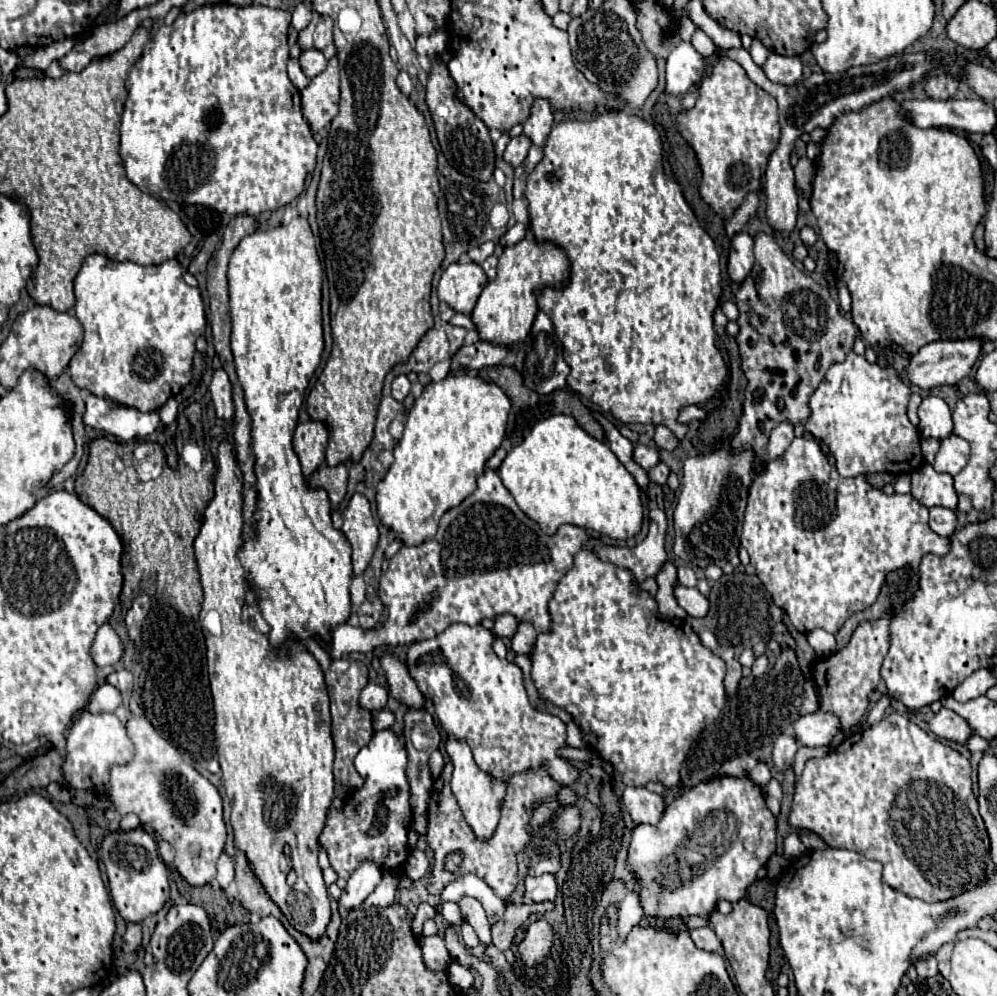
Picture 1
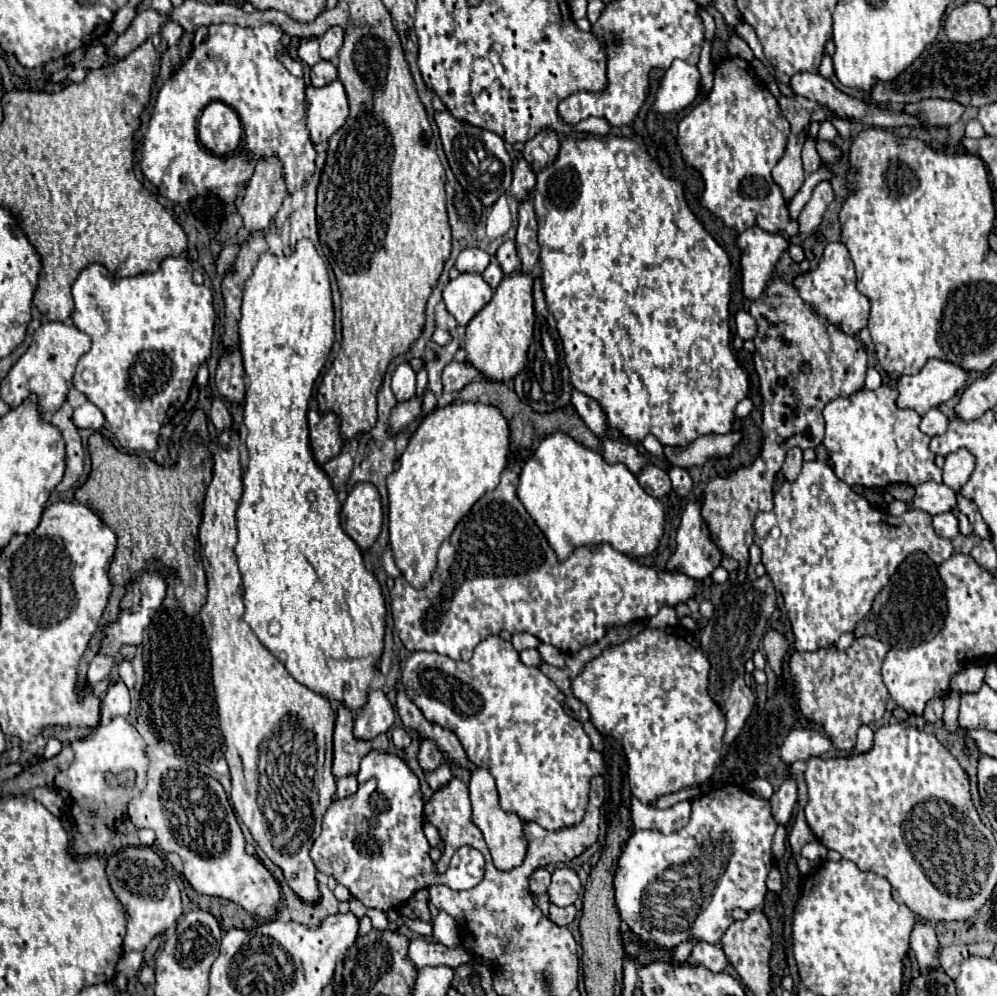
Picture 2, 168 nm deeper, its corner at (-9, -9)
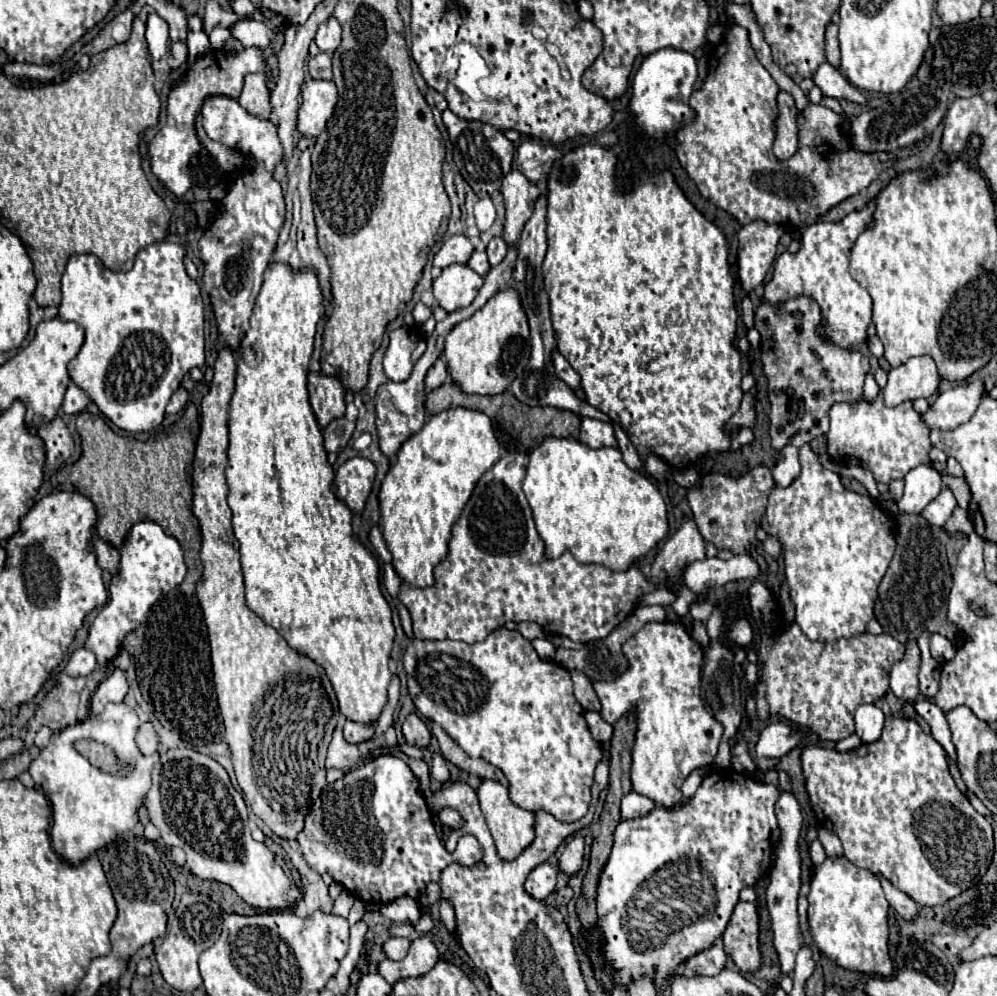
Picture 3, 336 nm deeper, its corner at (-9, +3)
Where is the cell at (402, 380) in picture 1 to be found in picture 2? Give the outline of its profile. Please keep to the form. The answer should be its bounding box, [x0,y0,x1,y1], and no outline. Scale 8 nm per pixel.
[391,363,415,403]

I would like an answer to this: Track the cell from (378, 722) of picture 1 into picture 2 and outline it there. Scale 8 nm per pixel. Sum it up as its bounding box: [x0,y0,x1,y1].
[391,727,412,749]

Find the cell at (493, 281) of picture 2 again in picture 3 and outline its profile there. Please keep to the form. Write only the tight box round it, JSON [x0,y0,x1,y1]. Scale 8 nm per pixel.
[467,251,489,277]

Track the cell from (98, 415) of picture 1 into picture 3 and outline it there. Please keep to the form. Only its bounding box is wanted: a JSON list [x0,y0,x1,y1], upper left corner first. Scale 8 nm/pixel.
[63,383,89,415]

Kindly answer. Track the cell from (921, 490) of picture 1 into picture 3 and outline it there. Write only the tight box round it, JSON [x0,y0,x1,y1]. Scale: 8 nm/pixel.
[897,465,943,513]

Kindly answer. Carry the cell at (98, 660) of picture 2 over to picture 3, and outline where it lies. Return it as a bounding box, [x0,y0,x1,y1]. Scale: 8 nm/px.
[63,649,97,677]

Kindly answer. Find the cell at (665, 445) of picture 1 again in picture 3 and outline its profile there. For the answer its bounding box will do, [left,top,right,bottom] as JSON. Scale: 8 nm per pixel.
[727,393,755,431]

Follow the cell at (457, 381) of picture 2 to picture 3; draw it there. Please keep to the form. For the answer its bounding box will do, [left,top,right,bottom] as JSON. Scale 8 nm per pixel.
[425,357,447,391]

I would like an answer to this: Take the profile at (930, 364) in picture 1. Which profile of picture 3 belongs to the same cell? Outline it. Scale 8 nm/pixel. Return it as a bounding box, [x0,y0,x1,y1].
[883,357,941,407]

